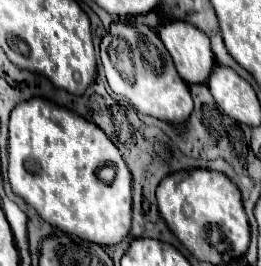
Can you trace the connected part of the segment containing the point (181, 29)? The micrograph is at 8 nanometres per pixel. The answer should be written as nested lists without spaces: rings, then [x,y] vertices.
[[[169,22],[159,28],[159,38],[169,50],[179,76],[187,84],[205,84],[215,66],[209,38],[193,24]]]

